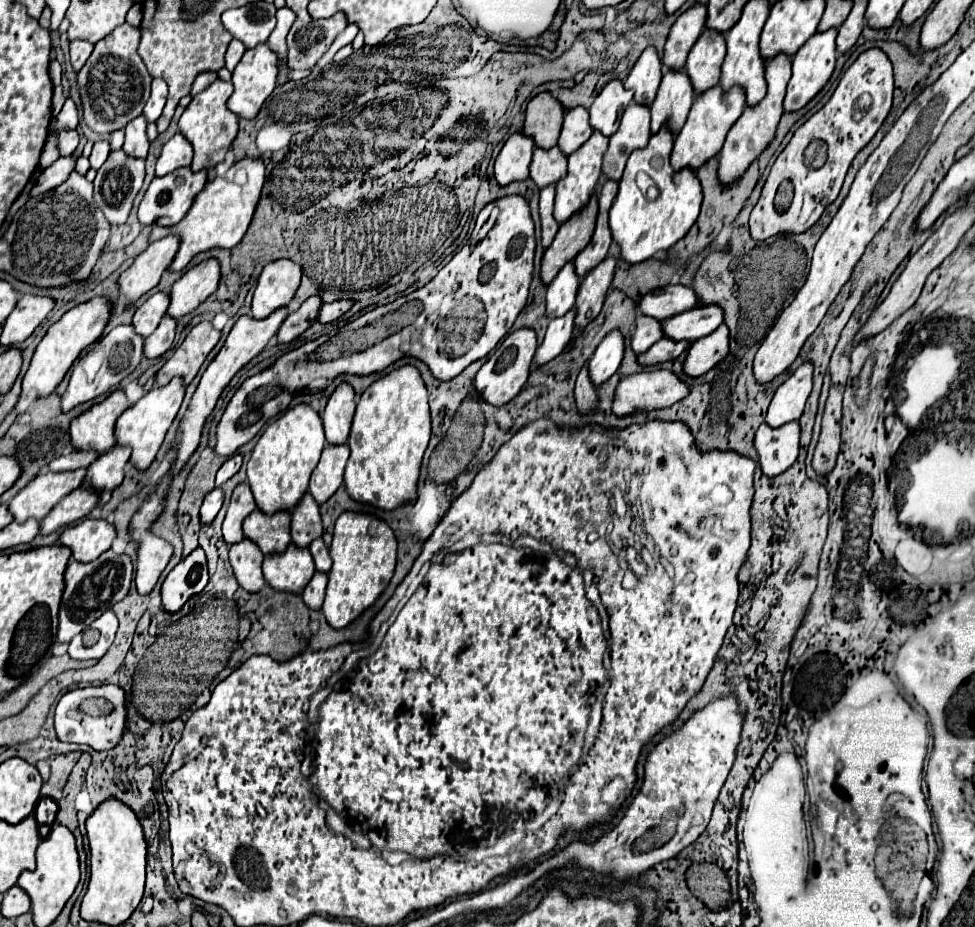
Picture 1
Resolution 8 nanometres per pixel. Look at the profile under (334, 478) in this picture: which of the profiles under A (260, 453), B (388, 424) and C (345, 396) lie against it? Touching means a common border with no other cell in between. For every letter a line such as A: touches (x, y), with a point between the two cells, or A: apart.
A: touches (315, 468)
B: touches (346, 464)
C: touches (336, 444)

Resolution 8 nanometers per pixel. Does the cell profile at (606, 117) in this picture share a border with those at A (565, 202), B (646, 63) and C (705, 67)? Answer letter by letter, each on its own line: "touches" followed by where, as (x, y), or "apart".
A: touches (601, 134)
B: touches (629, 91)
C: apart

